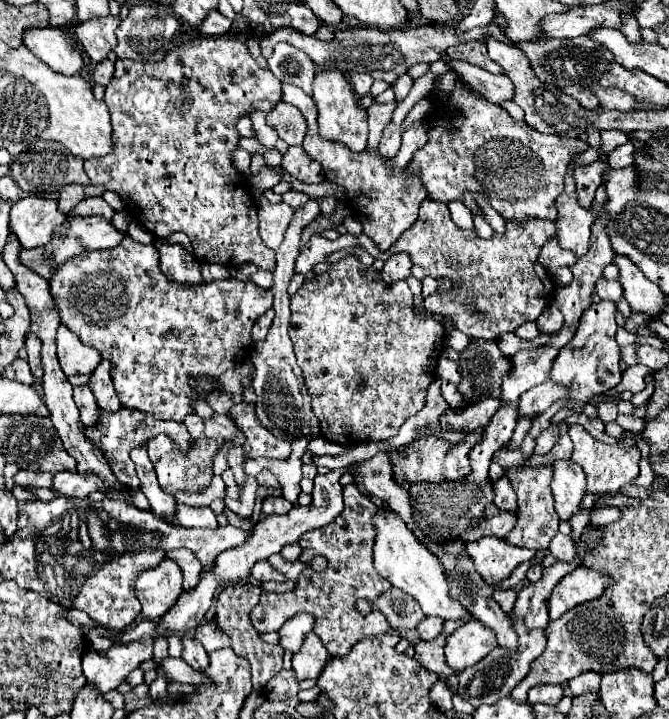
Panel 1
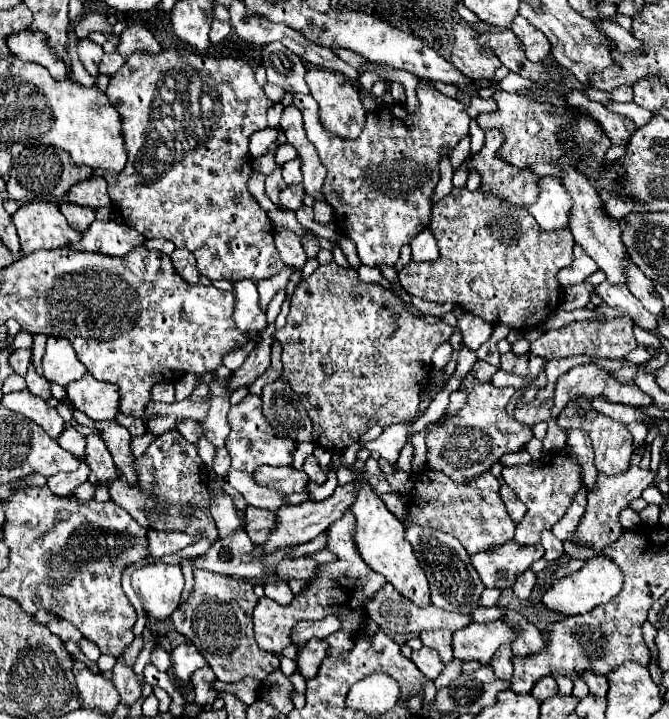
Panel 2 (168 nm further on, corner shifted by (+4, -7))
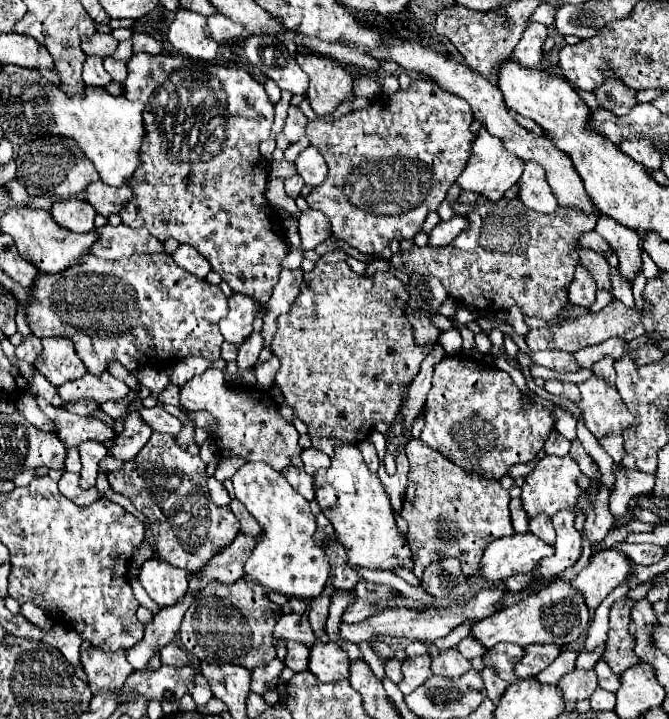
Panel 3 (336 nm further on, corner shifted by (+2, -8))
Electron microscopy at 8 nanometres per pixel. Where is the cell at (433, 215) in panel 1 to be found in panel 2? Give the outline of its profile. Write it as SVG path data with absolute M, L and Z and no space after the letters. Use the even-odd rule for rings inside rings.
M465 186L453 188L449 196L433 206L429 228L437 238L441 256L435 262L409 262L399 272L399 282L409 294L433 302L451 302L493 326L509 324L515 330L541 324L559 306L561 288L557 282L557 272L573 262L575 240L569 230L543 232L527 208L511 206L489 192L469 192Z

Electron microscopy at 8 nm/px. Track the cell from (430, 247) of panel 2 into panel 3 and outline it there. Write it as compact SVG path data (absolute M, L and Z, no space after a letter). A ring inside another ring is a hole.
M453 217L449 221L441 221L431 233L429 233L429 241L427 245L429 247L443 247L443 245L449 245L463 229L467 227L467 221L465 217Z

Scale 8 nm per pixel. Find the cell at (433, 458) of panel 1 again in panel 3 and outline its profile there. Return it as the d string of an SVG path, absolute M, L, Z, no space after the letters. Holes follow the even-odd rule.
M455 355L435 365L421 441L451 463L487 479L501 479L511 465L533 461L551 429L549 409L535 403L529 411L521 411L519 387L505 371L491 367L487 361Z

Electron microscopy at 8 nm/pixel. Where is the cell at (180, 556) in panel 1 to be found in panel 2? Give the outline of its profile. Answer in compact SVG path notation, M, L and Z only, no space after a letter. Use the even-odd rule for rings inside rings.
M195 570L195 588L191 598L181 604L171 620L175 630L183 634L199 652L203 652L207 664L215 676L223 682L239 682L247 676L265 680L273 670L279 670L279 656L265 652L253 638L253 608L257 596L253 594L253 582L243 578L231 578L207 570Z

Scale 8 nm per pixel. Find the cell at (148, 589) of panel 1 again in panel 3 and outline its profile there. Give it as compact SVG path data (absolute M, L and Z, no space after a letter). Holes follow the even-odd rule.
M151 557L143 563L139 581L157 605L169 607L183 599L189 583L189 573L185 569L169 565L163 559Z

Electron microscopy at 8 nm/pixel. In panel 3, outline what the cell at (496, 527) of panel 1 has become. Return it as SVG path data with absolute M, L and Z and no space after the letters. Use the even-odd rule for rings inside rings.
M411 439L405 451L411 471L401 515L409 525L407 541L413 549L415 577L421 579L423 569L437 559L435 551L449 557L457 555L465 575L477 575L485 547L499 537L513 535L509 517L509 491L503 489L499 481L485 479L479 473L453 465L419 439Z

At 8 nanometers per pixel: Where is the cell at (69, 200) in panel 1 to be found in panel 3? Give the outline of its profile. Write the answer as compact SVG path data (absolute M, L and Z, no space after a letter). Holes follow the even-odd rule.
M95 181L87 187L85 191L85 199L93 205L93 209L107 217L111 213L119 213L121 205L125 201L129 201L133 197L133 191L123 185L123 187L111 187L111 185L105 185L103 181Z

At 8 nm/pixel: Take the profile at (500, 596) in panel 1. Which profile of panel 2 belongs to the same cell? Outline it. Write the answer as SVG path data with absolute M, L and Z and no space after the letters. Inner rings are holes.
M507 610L503 620L507 620L519 634L517 640L511 644L515 656L531 656L539 652L539 648L543 648L541 632L531 622L527 622L521 614L517 614L515 610Z

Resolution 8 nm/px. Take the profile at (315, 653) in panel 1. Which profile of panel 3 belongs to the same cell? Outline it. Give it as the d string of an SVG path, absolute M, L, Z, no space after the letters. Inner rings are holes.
M317 641L311 647L309 671L317 679L321 681L347 679L347 669L349 669L349 657L335 643Z

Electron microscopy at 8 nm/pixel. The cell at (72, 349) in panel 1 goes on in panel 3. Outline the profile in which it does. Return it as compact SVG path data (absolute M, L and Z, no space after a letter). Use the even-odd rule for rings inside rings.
M67 337L41 339L43 351L35 361L35 369L45 375L49 383L61 387L67 381L77 381L85 375L85 365L75 353L75 345Z

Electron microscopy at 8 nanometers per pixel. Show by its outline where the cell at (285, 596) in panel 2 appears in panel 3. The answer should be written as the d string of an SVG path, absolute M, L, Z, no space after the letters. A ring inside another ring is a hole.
M287 597L287 603L281 607L283 611L295 611L295 613L305 613L307 603L301 597Z

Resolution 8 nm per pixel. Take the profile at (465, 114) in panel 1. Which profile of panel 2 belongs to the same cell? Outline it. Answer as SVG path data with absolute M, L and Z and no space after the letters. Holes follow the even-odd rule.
M487 130L485 132L485 148L477 156L469 158L469 168L477 168L477 172L481 174L481 178L483 178L481 190L483 192L491 192L493 196L507 200L509 204L515 204L515 206L529 206L537 200L537 194L539 194L537 178L539 176L535 176L529 168L521 170L511 164L505 164L505 160L495 158L495 152L501 148L501 144L503 144L503 134L499 130Z

